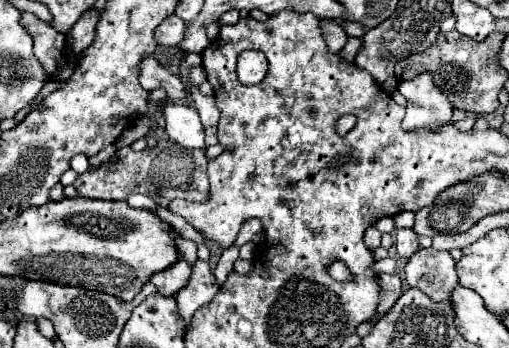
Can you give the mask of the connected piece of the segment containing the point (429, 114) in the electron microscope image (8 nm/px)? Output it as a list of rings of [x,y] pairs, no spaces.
[[[430,72],[400,82],[398,92],[408,100],[406,116],[402,122],[404,130],[434,130],[446,124],[452,116],[452,104],[444,90],[434,82],[434,76]]]

